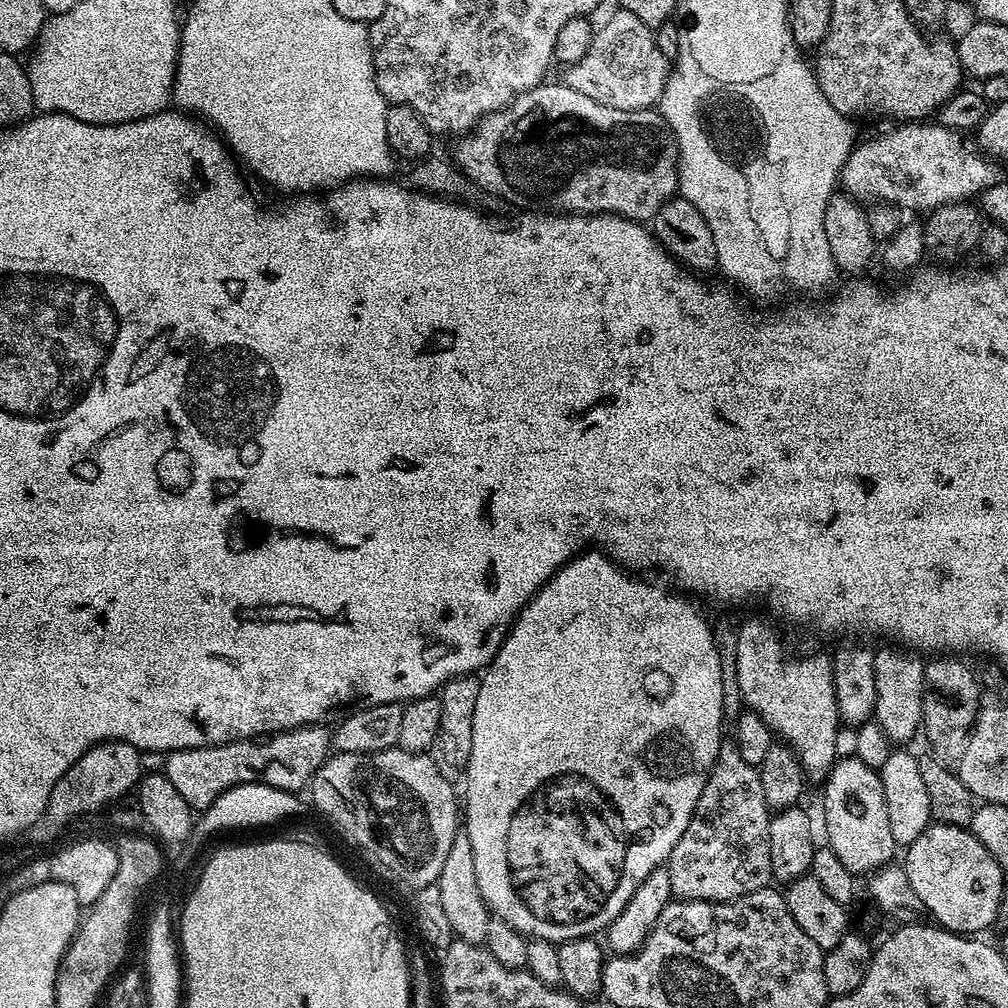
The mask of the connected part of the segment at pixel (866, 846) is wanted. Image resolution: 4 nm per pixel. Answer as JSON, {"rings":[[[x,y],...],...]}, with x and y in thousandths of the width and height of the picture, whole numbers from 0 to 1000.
{"rings":[[[848,752],[830,753],[828,760],[816,775],[817,781],[817,817],[821,820],[820,840],[831,847],[835,859],[846,867],[864,867],[871,861],[886,852],[885,849],[891,845],[891,838],[887,835],[887,827],[883,827],[883,812],[879,808],[879,792],[875,788],[875,776],[870,763],[859,760],[859,756]]]}

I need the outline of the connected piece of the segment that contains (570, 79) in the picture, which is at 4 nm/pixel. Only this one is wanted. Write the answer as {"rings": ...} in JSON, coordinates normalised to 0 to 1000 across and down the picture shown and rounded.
{"rings":[[[616,10],[609,11],[599,25],[587,34],[585,48],[572,63],[566,64],[558,75],[564,87],[597,101],[597,105],[609,105],[609,109],[638,111],[654,104],[655,95],[663,80],[665,62],[653,50],[646,27],[638,24],[629,14]]]}

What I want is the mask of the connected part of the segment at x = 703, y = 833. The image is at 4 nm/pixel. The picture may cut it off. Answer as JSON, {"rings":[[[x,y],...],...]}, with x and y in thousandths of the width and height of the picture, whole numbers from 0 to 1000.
{"rings":[[[715,741],[712,752],[700,772],[700,780],[696,780],[696,788],[692,792],[692,800],[688,800],[688,808],[685,812],[685,815],[681,819],[677,831],[673,831],[673,839],[669,839],[669,843],[664,847],[661,854],[661,860],[665,867],[665,879],[667,880],[668,890],[676,893],[705,893],[707,895],[713,895],[716,893],[731,893],[732,890],[750,885],[753,881],[763,880],[767,876],[766,860],[764,859],[764,835],[762,834],[763,813],[764,804],[760,800],[760,792],[756,788],[756,776],[754,775],[752,762],[740,757],[739,753],[730,746],[729,741]]]}

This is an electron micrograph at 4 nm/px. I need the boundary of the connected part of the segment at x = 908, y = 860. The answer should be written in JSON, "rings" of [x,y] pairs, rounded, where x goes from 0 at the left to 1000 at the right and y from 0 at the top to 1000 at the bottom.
{"rings":[[[926,815],[898,845],[895,860],[899,871],[907,879],[907,887],[915,891],[918,906],[932,920],[953,927],[976,927],[972,925],[987,918],[998,867],[963,823]]]}

